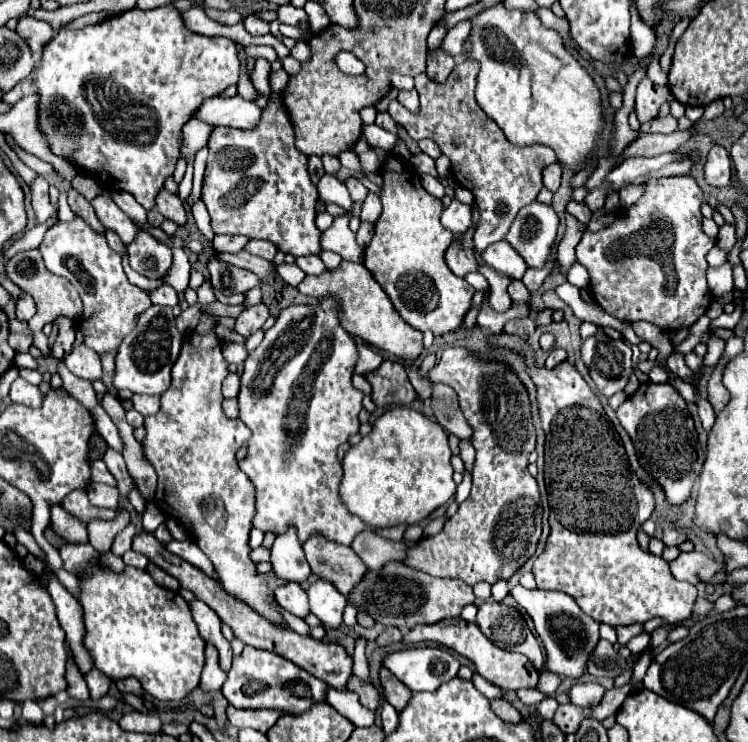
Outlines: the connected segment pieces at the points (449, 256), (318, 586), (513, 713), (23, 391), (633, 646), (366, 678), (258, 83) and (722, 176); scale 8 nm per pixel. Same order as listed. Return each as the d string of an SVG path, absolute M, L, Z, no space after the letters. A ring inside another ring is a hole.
M456 242L446 250L446 264L448 264L448 268L456 274L456 276L460 276L460 278L464 278L466 274L470 274L470 272L478 272L478 262L476 262L476 258L474 258L474 252L472 252L472 246L464 246L464 248L460 248Z
M316 580L308 588L308 600L310 600L310 612L322 622L326 630L340 628L342 624L342 612L346 606L346 598L330 586L330 582Z
M492 700L492 710L498 718L502 718L504 722L510 722L510 724L518 724L522 720L520 712L506 700Z
M16 378L12 388L10 388L10 398L16 404L24 404L30 408L40 408L44 394L38 390L38 386L28 384L24 378Z
M642 632L642 634L634 636L634 638L626 644L626 648L628 648L632 654L638 654L638 652L642 652L642 650L646 650L646 648L648 648L648 642L650 642L650 636Z
M358 638L356 640L356 650L354 650L354 674L364 684L370 684L370 670L368 670L368 664L366 664L364 646L366 646L366 640L364 638Z
M256 58L252 68L252 84L260 90L262 96L270 96L268 74L270 74L270 62L266 58Z
M712 146L704 165L704 178L712 186L730 186L732 161L722 146Z

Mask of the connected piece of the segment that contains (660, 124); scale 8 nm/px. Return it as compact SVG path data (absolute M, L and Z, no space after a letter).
M674 116L656 118L656 120L650 120L646 124L640 124L640 130L644 134L652 134L652 132L674 132L676 128L678 128L678 120Z

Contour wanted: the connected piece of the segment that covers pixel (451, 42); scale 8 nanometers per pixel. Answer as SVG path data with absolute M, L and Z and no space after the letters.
M462 20L456 26L452 26L442 42L442 48L450 54L450 56L464 56L466 52L466 42L470 38L472 32L472 22L470 20Z

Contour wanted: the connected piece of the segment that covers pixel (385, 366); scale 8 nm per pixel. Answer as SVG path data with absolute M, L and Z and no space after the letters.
M384 360L378 370L366 374L372 384L372 400L376 406L408 406L416 392L406 376L404 364L396 360Z

